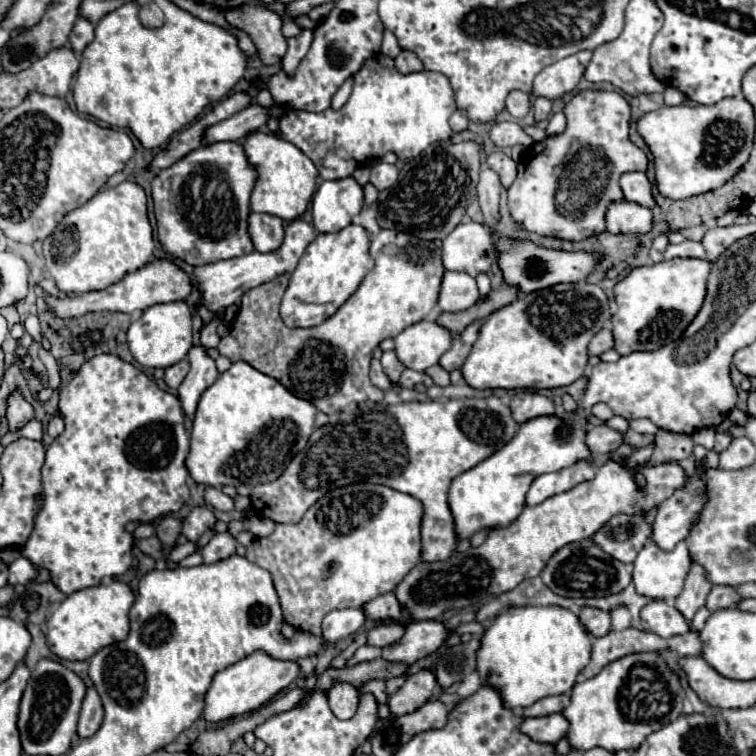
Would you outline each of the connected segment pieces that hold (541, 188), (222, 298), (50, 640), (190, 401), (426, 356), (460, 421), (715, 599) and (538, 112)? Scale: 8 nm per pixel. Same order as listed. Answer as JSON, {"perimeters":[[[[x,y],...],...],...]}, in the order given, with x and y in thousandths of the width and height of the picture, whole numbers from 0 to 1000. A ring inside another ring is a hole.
{"perimeters":[[[[769,120],[747,139],[750,171],[742,179],[724,181],[694,197],[687,213],[687,231],[673,255],[676,287],[700,308],[769,319],[800,306],[800,276],[808,266],[824,263],[819,250],[819,231],[829,226],[853,226],[856,205],[832,184],[832,136],[813,120]]],[[[390,290],[385,292],[380,300],[377,300],[377,316],[372,321],[369,329],[364,332],[356,332],[356,335],[343,335],[343,332],[335,332],[335,335],[327,335],[327,337],[319,337],[319,340],[311,340],[311,343],[300,343],[300,345],[287,345],[287,348],[279,348],[279,351],[269,351],[269,353],[258,353],[255,358],[255,372],[263,377],[263,382],[269,385],[269,396],[271,396],[271,406],[279,411],[279,414],[290,414],[292,409],[308,403],[308,401],[316,401],[321,388],[340,380],[340,377],[348,377],[348,374],[356,374],[372,364],[380,364],[380,361],[388,361],[401,332],[406,329],[409,321],[414,321],[419,313],[414,298],[403,295],[401,290]]],[[[144,769],[94,784],[62,821],[62,853],[86,874],[112,874],[134,856],[163,848],[171,837],[171,806],[179,795],[173,776],[163,769]]],[[[269,456],[253,459],[250,480],[253,480],[253,488],[237,512],[237,528],[239,528],[245,549],[255,554],[266,520],[284,507],[284,501],[290,499],[290,491],[284,485],[284,478],[274,470],[274,462]]],[[[554,425],[522,446],[522,464],[536,485],[562,491],[578,483],[581,472],[597,459],[597,451],[599,443],[594,435],[575,425]]],[[[655,522],[644,528],[591,528],[525,536],[485,533],[472,544],[451,546],[448,554],[438,554],[435,562],[417,567],[406,583],[406,591],[388,604],[385,615],[369,634],[335,644],[332,668],[340,681],[356,684],[364,692],[396,692],[403,676],[422,657],[427,657],[427,652],[464,639],[501,639],[522,649],[541,652],[560,665],[557,742],[589,742],[604,718],[599,681],[591,668],[591,647],[597,634],[657,599],[681,578],[684,570],[687,560],[679,554],[673,538],[668,538]]],[[[946,774],[946,776],[940,779],[940,784],[935,787],[935,800],[933,800],[933,803],[935,803],[938,808],[951,808],[951,806],[972,803],[978,795],[980,795],[980,790],[975,787],[972,779]]],[[[710,128],[708,139],[705,139],[705,147],[708,147],[708,160],[724,157],[726,149],[729,149],[729,134],[724,134],[721,128]]]]}

